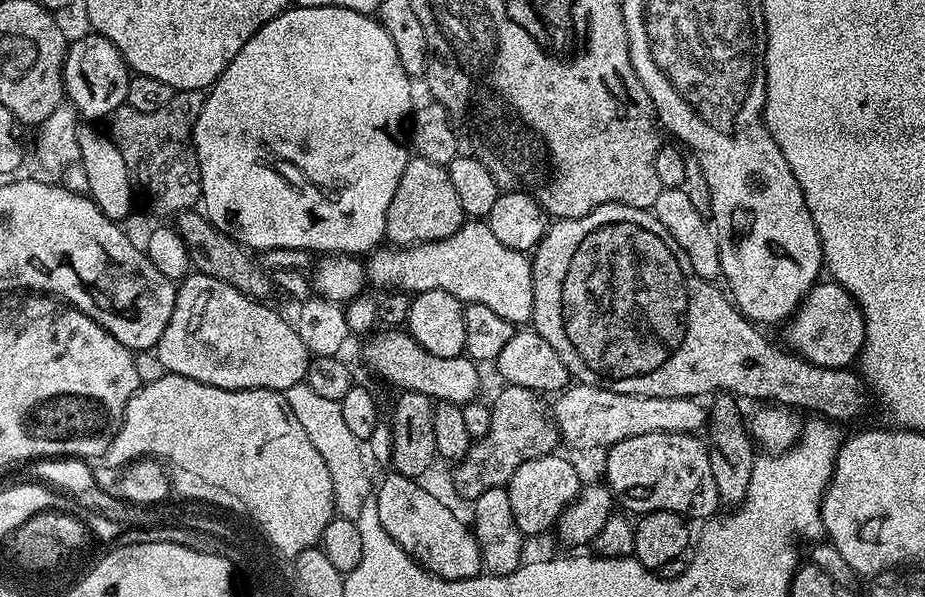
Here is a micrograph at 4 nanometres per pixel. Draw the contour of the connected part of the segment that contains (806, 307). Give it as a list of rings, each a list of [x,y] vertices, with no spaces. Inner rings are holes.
[[[835,282],[824,283],[812,285],[804,301],[787,321],[787,347],[811,364],[823,368],[846,368],[864,351],[864,314],[856,299],[844,287]]]

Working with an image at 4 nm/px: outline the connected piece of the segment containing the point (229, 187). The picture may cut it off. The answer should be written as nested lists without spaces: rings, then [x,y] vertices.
[[[289,6],[282,14],[263,24],[252,35],[250,42],[238,50],[215,84],[207,89],[202,114],[198,114],[198,122],[192,131],[192,144],[196,147],[202,182],[200,199],[212,227],[257,253],[270,254],[275,248],[301,248],[313,254],[347,254],[354,257],[371,253],[385,239],[386,210],[390,210],[394,190],[398,190],[398,178],[402,178],[402,170],[406,170],[410,155],[406,144],[404,149],[400,141],[400,127],[403,124],[405,127],[414,108],[412,84],[406,70],[402,70],[402,62],[398,62],[398,50],[394,50],[390,34],[386,34],[384,25],[375,15],[338,6]]]

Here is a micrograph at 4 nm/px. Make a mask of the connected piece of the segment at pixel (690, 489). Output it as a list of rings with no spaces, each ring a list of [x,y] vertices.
[[[659,432],[658,434],[638,434],[638,438],[626,438],[607,449],[604,460],[606,486],[612,492],[615,503],[629,508],[635,514],[645,512],[677,512],[689,521],[707,521],[717,515],[722,501],[708,457],[709,449],[699,435],[691,432]]]

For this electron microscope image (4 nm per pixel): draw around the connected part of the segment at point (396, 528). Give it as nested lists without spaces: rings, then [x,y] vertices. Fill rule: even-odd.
[[[390,472],[377,487],[378,520],[382,528],[410,556],[441,580],[462,581],[481,575],[481,548],[473,529],[436,495],[418,485],[413,477]]]

